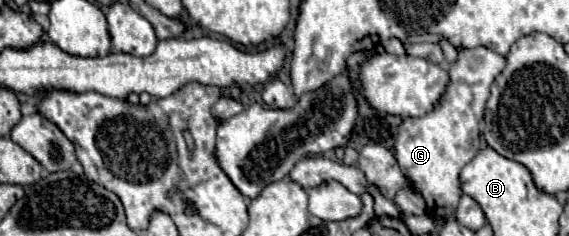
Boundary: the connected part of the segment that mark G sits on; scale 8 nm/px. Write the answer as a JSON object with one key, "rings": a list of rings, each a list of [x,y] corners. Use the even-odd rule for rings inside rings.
{"rings":[[[464,49],[458,53],[458,61],[450,67],[450,87],[438,107],[422,117],[408,117],[400,125],[394,151],[398,165],[410,185],[424,197],[426,213],[432,219],[448,219],[462,197],[460,171],[474,159],[480,147],[480,121],[484,117],[484,105],[490,97],[490,85],[496,75],[506,67],[506,57],[486,49]]]}

